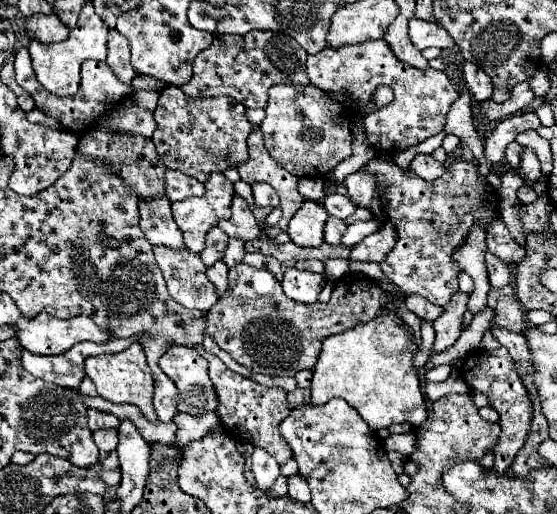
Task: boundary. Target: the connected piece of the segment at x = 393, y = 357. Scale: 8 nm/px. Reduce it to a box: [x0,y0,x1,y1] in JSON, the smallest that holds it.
[312,313,428,431]

